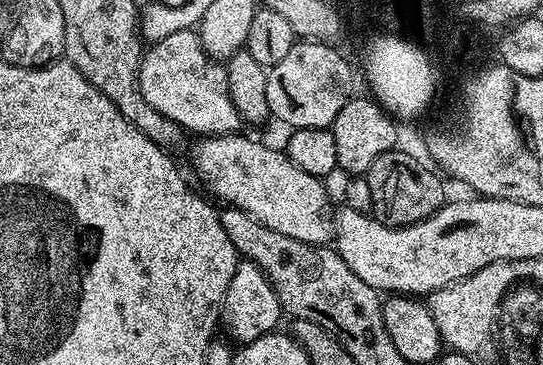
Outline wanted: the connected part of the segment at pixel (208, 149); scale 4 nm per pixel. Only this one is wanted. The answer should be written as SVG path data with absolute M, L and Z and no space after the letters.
M236 132L219 137L199 136L195 140L198 142L190 157L194 160L195 175L206 184L205 192L211 198L219 197L223 206L244 211L252 215L252 219L264 223L264 227L288 235L288 239L326 245L332 237L332 204L322 186L325 185L323 178L300 171L281 148L273 149L262 141L242 136L241 132Z

